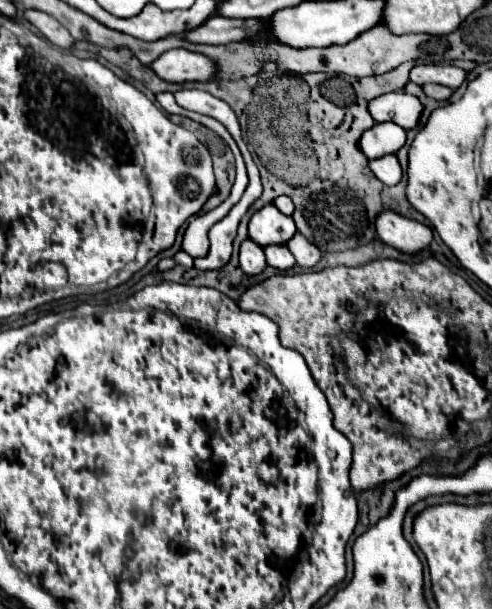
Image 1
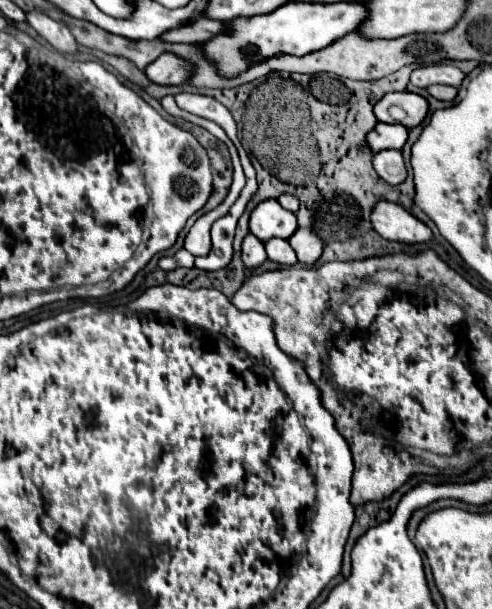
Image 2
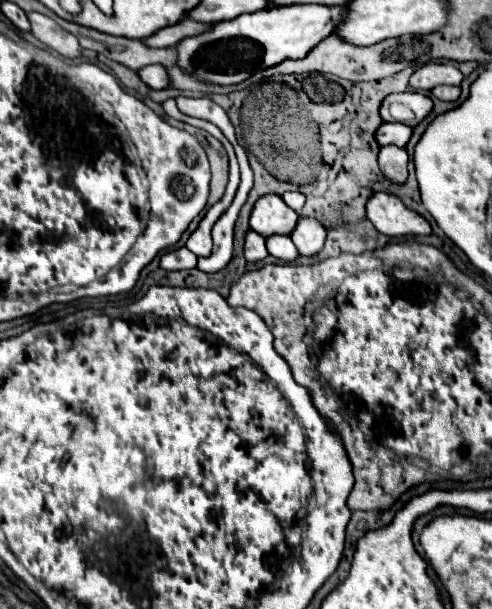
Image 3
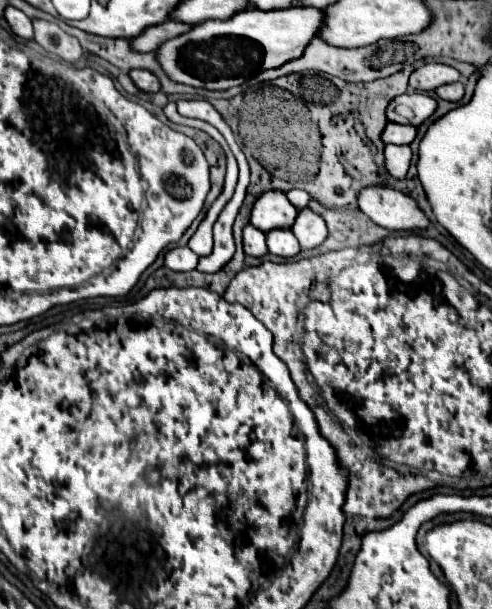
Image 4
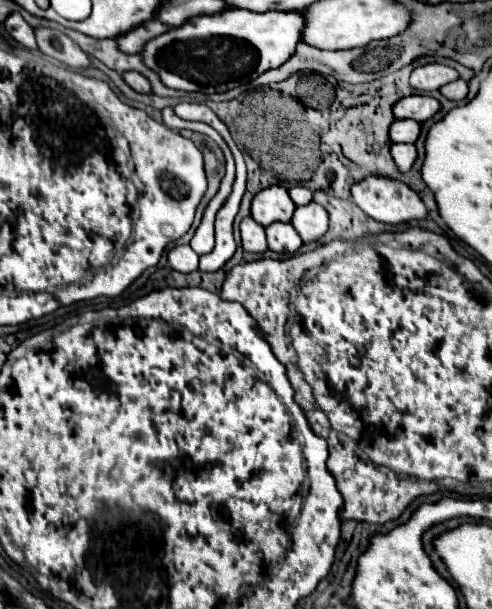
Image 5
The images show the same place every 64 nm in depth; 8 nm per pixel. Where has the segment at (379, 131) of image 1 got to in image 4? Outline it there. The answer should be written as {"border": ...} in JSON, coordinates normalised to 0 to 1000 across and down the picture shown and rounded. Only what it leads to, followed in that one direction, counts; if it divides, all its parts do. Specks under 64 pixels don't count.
{"border":[[[789,200],[785,213],[776,217],[776,230],[785,236],[833,236],[841,227],[846,227],[846,210],[833,204]]]}

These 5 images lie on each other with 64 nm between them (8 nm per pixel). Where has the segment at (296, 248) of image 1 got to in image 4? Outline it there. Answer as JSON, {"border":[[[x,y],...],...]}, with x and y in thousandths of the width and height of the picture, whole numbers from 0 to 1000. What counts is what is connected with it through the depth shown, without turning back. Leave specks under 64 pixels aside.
{"border":[[[614,342],[602,355],[602,365],[593,368],[593,381],[598,381],[598,388],[606,388],[610,404],[618,411],[626,411],[626,407],[642,407],[659,397],[667,374],[663,374],[659,358],[646,348],[638,348],[630,342]]]}

